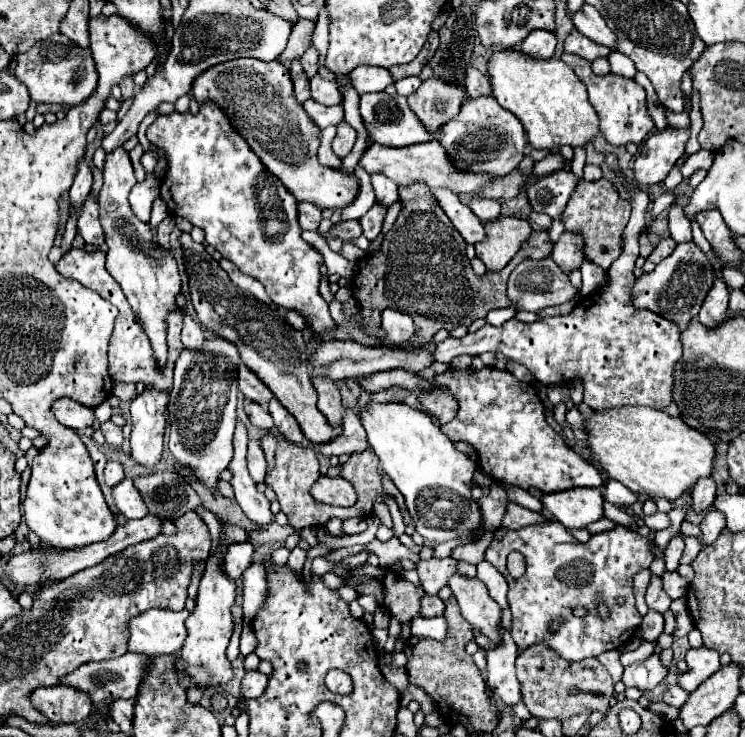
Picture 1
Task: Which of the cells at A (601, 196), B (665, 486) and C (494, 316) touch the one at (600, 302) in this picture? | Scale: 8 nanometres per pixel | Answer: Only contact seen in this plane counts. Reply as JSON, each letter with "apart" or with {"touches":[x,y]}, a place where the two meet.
{"A":{"touches":[628,220]},"B":{"touches":[630,406]},"C":{"touches":[501,324]}}

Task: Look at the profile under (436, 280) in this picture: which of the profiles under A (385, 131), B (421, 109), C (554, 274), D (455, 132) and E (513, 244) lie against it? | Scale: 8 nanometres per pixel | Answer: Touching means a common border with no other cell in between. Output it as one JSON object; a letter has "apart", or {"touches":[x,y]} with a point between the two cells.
{"A":"apart","B":"apart","C":{"touches":[506,292]},"D":"apart","E":{"touches":[509,260]}}

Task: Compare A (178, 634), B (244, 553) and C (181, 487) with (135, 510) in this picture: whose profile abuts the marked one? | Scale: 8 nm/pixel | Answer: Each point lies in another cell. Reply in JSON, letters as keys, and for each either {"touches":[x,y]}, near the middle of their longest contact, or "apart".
{"A":"apart","B":"apart","C":{"touches":[141,497]}}

